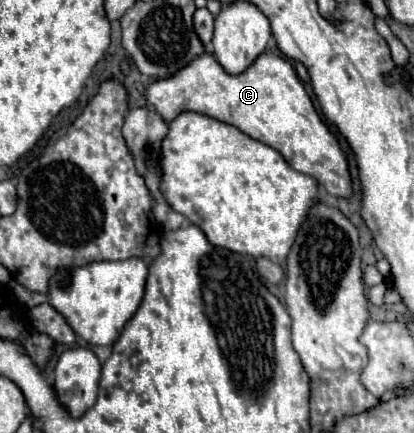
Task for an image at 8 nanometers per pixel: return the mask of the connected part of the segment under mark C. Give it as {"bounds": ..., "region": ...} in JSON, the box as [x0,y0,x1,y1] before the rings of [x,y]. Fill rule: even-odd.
{"bounds":[142,50,352,198],"region":[[[206,50],[172,76],[150,80],[142,98],[146,100],[146,108],[160,114],[166,124],[188,110],[232,124],[244,134],[278,150],[296,172],[316,178],[328,194],[344,198],[352,194],[348,162],[338,140],[320,120],[290,62],[278,54],[264,52],[244,72],[228,74],[214,54]]]}

